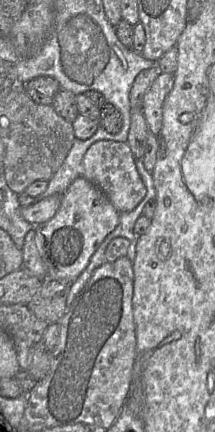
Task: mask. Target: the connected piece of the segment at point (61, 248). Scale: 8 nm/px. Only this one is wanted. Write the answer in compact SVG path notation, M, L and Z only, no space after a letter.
M84 176L76 178L62 194L56 214L45 223L34 225L47 279L72 283L88 266L105 237L116 228L119 215L120 212L94 183Z

